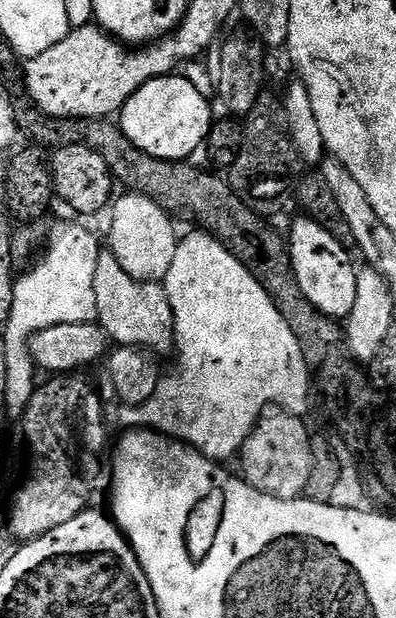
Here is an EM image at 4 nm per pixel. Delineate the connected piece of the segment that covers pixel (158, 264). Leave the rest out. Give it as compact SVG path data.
M119 194L113 200L112 210L109 212L111 215L108 250L114 255L114 260L120 265L120 269L124 269L124 273L128 273L134 279L142 283L165 280L180 240L179 233L174 232L175 224L168 212L146 195L122 194L126 195Z

